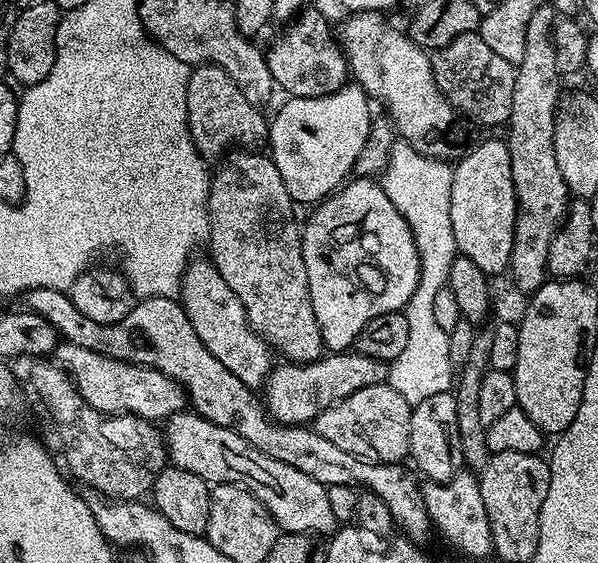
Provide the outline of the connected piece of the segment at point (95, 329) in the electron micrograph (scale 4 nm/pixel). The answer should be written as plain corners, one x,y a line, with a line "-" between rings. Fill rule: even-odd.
32,287
25,298
26,310
45,317
45,321
49,321
49,325
53,325
66,342
81,349
93,349
93,353
101,353
117,361
139,363
142,367
151,367
167,375
183,388
186,402
196,415
213,421
213,425
237,432
261,453
277,457
277,461
285,461
285,465
293,465
293,469
301,469
301,473
313,477
313,481
326,488
349,485
377,493
377,497
389,505
394,526
398,530
400,527
403,530
400,532
411,542
423,545
433,535
431,518
427,506
423,504
420,480
410,470
407,472
403,463
371,463
368,459
358,459
353,457
353,453
345,453
345,449
333,445
333,441
321,437
314,426
276,423
267,414
256,392
233,377
233,373
229,373
229,369
225,369
225,365
221,365
221,361
205,349
178,298
170,294
140,298
128,315
116,323
89,321
89,317
73,305
67,291

